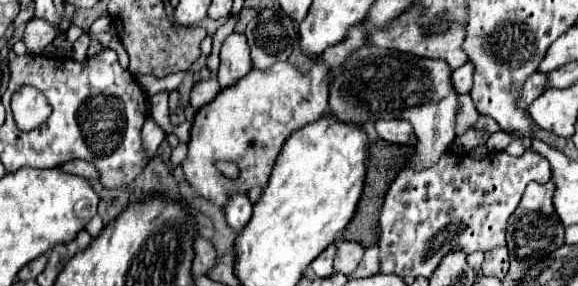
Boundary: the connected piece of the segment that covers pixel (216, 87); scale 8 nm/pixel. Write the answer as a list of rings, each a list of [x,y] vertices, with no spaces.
[[[214,80],[214,84],[196,84],[194,90],[190,92],[190,104],[194,108],[202,108],[204,104],[212,102],[212,98],[216,98],[216,94],[220,92],[220,84]]]

